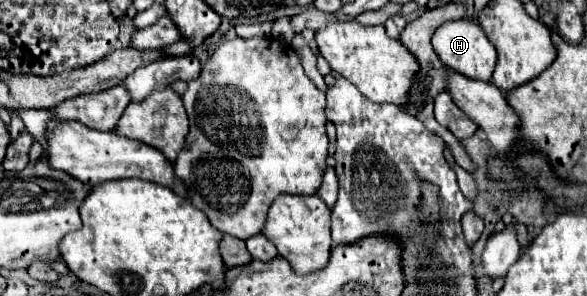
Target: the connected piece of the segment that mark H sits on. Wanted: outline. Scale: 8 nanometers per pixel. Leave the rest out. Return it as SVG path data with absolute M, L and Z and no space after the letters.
M459 19L459 21L449 21L443 23L439 31L433 33L433 49L443 61L445 67L469 77L469 79L481 79L481 81L491 81L495 63L497 63L497 53L487 35L483 33L481 25L475 23L473 19Z

